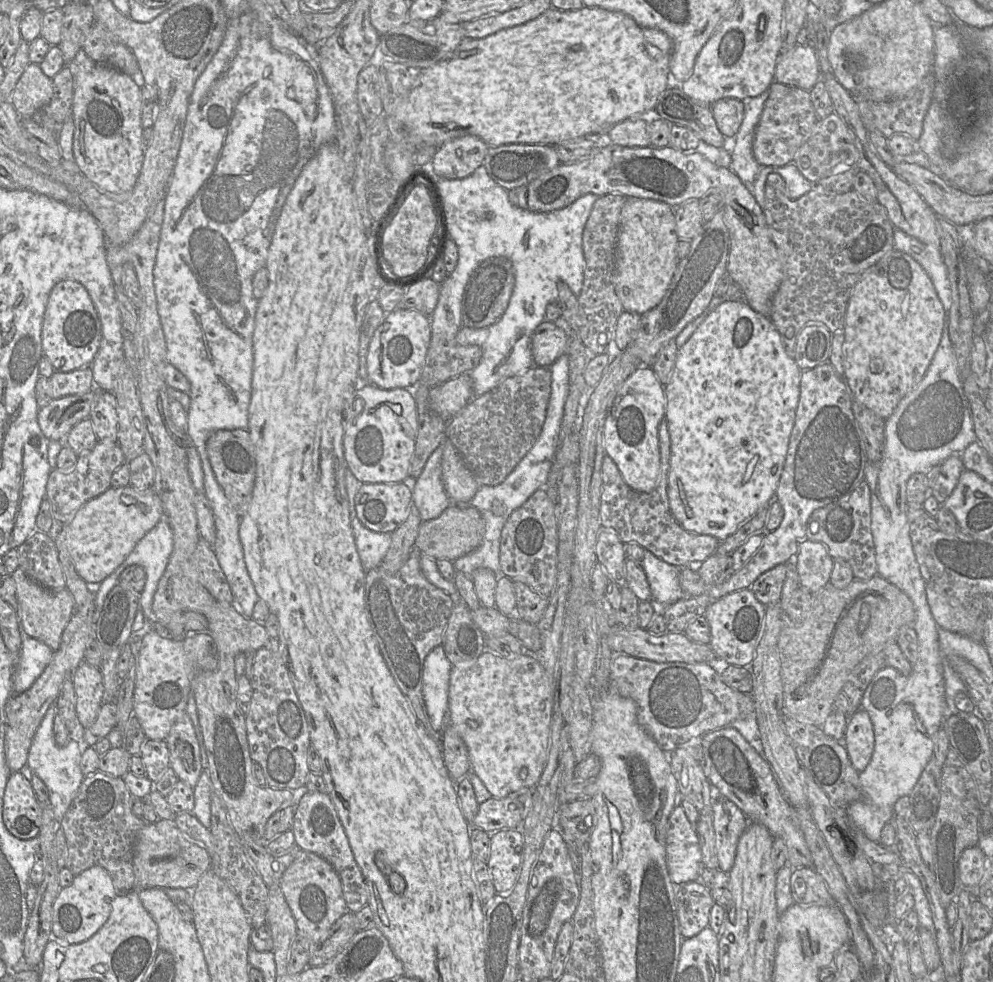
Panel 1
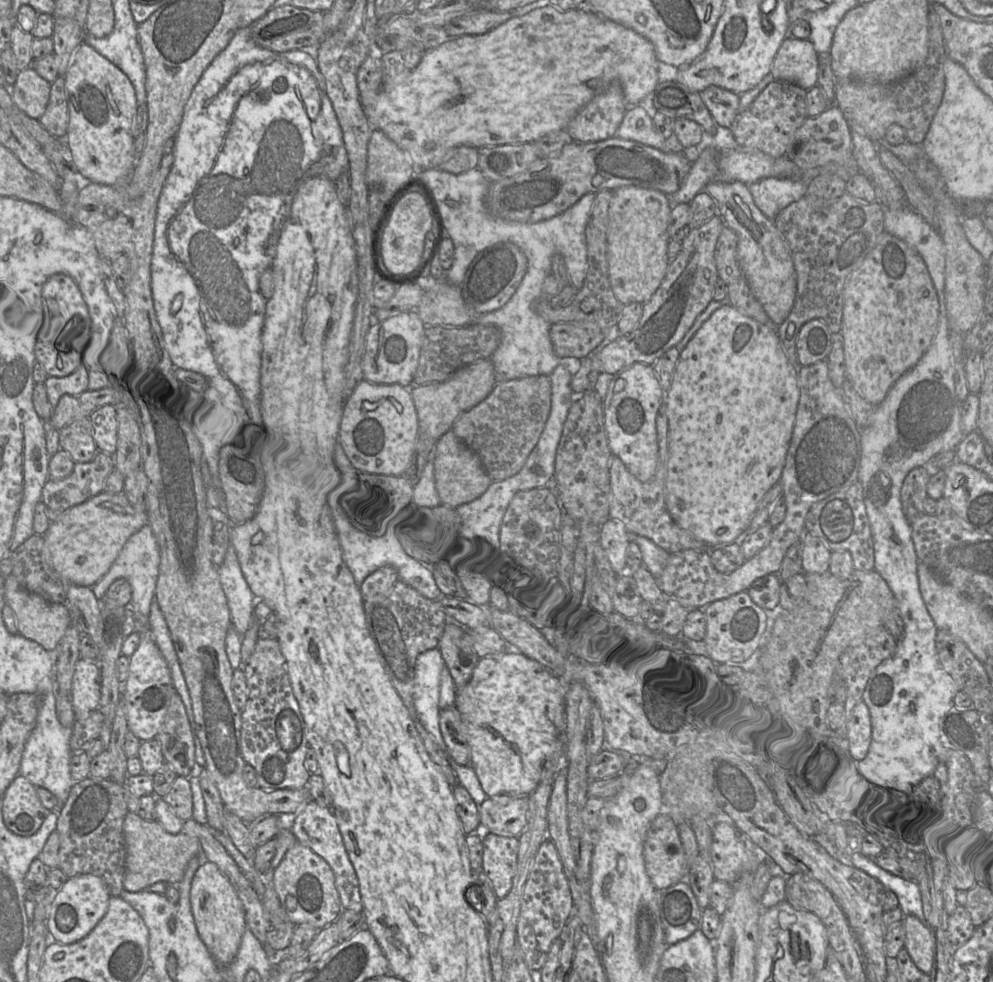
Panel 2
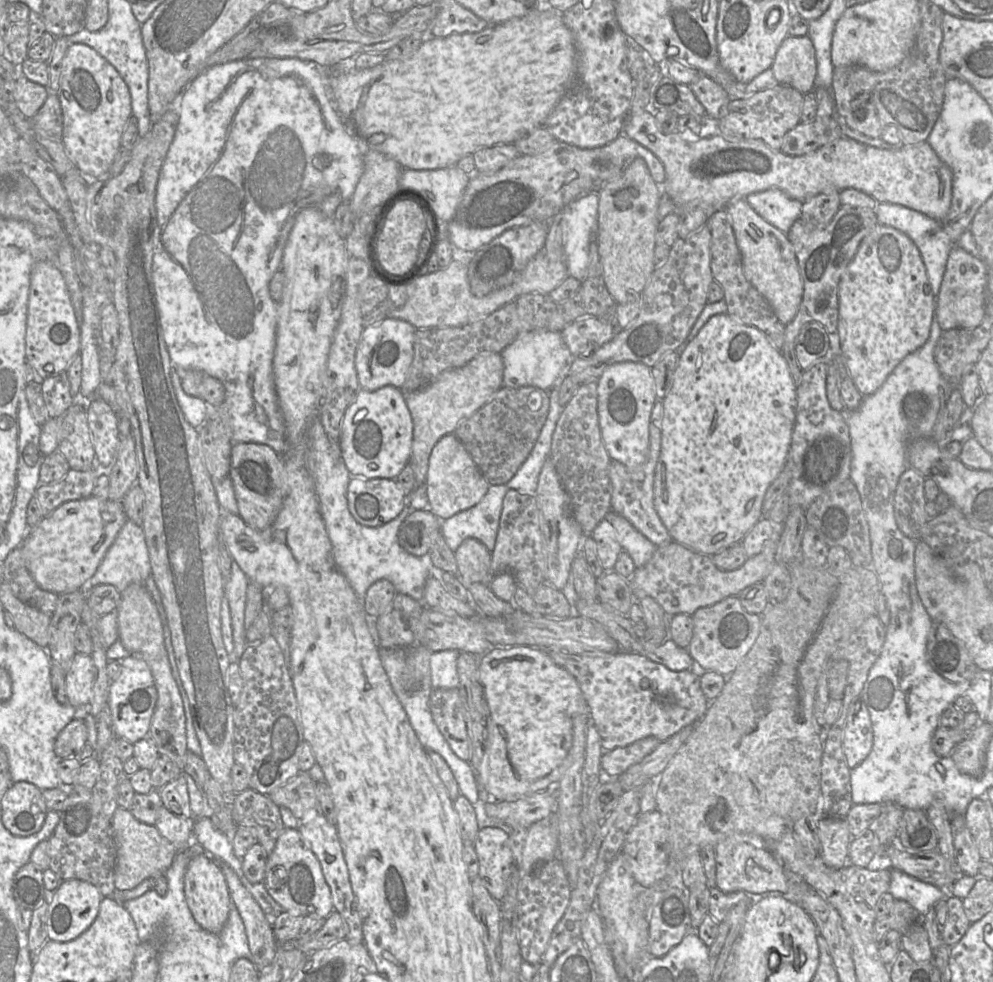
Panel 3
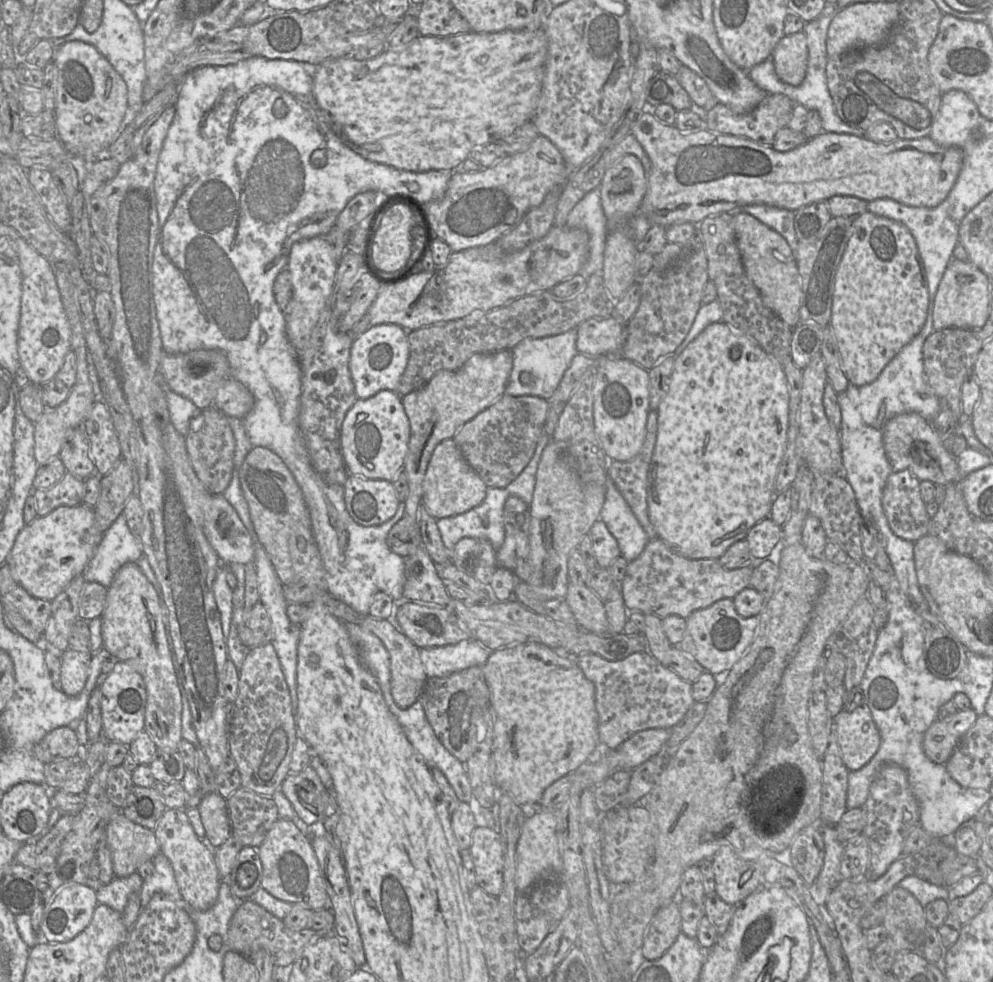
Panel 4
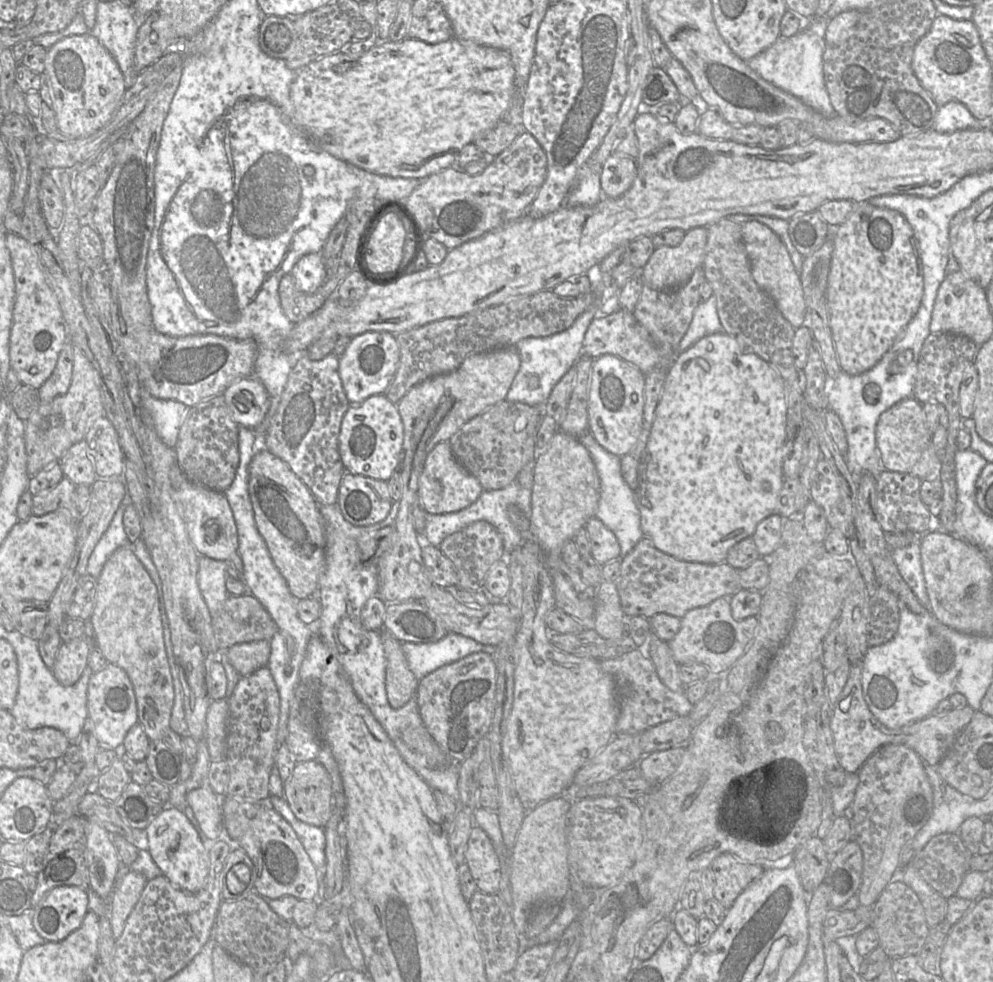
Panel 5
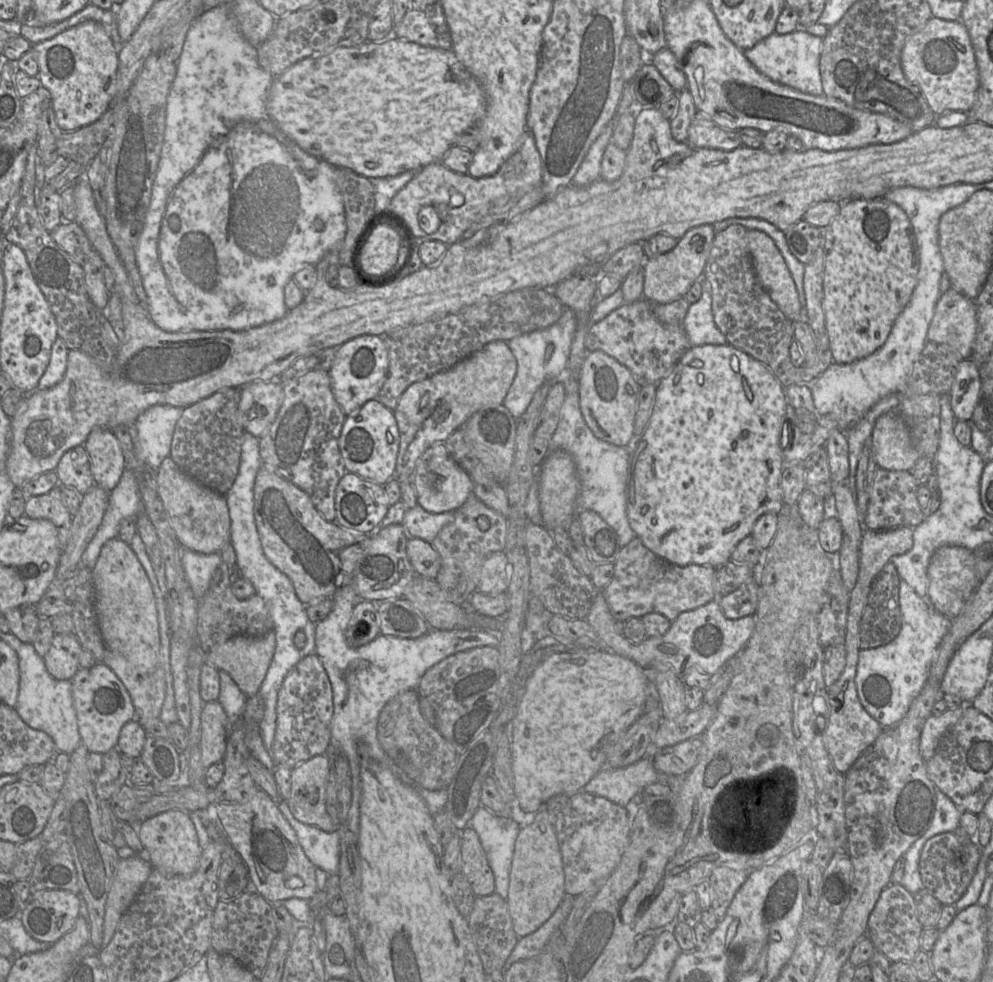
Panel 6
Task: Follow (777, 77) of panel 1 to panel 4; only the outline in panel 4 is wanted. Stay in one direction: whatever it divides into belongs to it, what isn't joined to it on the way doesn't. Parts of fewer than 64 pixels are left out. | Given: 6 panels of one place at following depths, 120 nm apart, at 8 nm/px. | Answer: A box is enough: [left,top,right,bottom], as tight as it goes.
[771,32,808,86]

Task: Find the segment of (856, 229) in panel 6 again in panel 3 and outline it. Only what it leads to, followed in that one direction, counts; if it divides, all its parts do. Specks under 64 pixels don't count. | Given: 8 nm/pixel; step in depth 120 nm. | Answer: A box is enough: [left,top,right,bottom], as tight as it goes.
[837,224,933,396]

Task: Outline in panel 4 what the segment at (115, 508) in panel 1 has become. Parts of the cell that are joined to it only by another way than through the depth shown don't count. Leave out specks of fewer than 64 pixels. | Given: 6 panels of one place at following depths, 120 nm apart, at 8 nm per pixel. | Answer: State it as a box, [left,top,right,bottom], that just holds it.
[6,503,103,601]

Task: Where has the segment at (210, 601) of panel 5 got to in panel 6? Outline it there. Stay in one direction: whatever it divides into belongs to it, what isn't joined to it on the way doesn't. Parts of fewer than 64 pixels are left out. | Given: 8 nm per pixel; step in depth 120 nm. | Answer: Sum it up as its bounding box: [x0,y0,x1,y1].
[181,549,223,600]

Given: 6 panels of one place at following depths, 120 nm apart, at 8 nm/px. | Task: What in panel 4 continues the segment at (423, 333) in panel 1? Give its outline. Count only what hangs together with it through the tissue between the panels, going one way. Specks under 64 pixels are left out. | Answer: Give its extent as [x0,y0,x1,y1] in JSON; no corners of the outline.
[349,324,409,399]

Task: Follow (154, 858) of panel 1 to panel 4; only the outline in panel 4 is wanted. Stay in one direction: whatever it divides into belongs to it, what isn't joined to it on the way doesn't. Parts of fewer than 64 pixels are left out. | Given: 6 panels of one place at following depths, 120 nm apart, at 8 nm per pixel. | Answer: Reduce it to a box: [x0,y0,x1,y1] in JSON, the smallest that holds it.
[106,811,161,878]

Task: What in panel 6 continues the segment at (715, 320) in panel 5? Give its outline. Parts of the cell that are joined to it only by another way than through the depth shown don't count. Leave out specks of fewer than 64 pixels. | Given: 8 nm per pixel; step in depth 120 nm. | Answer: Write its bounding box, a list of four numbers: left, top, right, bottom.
[683,278,727,347]

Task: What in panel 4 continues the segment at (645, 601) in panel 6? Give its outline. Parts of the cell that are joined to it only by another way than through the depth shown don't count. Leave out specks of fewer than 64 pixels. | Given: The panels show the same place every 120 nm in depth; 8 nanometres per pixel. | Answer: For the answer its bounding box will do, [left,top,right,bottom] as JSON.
[619,538,754,619]

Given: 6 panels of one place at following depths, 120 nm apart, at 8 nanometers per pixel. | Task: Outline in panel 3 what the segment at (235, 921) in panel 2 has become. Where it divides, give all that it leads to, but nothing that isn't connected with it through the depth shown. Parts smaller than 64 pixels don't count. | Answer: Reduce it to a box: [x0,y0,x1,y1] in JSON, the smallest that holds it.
[184,854,232,933]

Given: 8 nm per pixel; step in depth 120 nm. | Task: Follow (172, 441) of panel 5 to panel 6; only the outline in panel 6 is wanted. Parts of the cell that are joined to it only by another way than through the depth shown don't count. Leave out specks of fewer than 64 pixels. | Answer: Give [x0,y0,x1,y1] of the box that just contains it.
[131,405,184,469]

